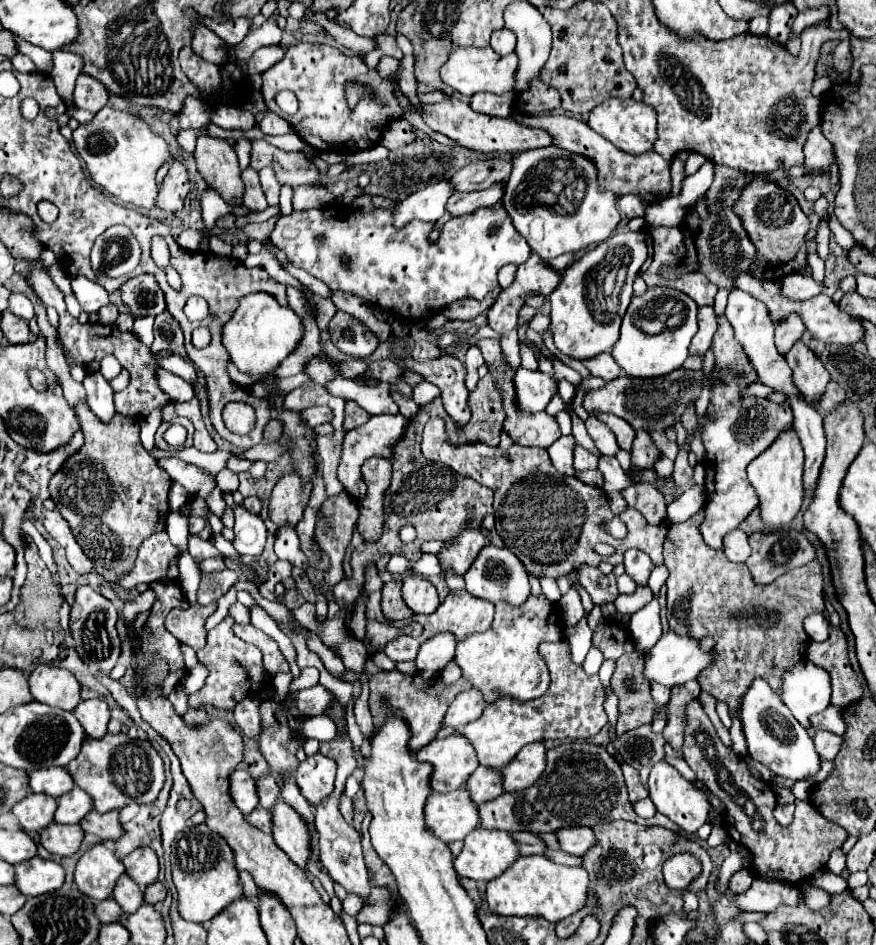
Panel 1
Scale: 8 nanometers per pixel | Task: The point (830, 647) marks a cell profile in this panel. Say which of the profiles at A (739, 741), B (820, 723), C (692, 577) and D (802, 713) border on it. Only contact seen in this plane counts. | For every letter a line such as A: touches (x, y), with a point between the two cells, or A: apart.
A: apart
B: touches (837, 705)
C: touches (805, 651)
D: touches (827, 673)

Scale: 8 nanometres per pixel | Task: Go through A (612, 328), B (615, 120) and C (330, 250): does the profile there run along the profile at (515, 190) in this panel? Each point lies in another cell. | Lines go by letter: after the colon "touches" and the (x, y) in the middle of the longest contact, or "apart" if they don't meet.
A: touches (603, 240)
B: apart
C: touches (515, 227)

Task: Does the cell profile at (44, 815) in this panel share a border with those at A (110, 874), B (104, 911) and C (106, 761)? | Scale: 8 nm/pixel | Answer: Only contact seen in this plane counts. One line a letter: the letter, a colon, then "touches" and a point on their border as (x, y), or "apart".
A: apart
B: apart
C: apart

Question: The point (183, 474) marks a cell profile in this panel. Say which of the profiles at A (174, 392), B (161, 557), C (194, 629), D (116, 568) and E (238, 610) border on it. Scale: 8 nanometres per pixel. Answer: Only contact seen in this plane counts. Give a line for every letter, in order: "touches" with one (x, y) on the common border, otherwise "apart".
A: apart
B: apart
C: apart
D: touches (165, 471)
E: apart

